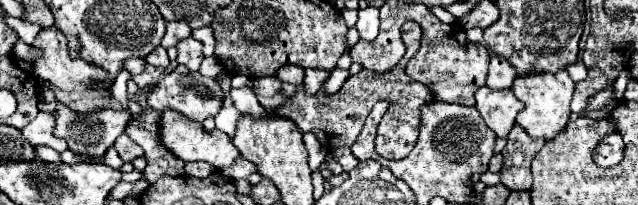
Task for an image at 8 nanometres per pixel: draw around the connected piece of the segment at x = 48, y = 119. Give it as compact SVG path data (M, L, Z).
M40 111L38 117L34 121L30 121L24 129L22 129L22 135L24 139L28 139L32 145L48 145L52 147L54 151L62 153L66 151L66 141L64 139L58 139L52 135L54 131L54 125L56 125L56 119L52 113L46 113L46 111Z

